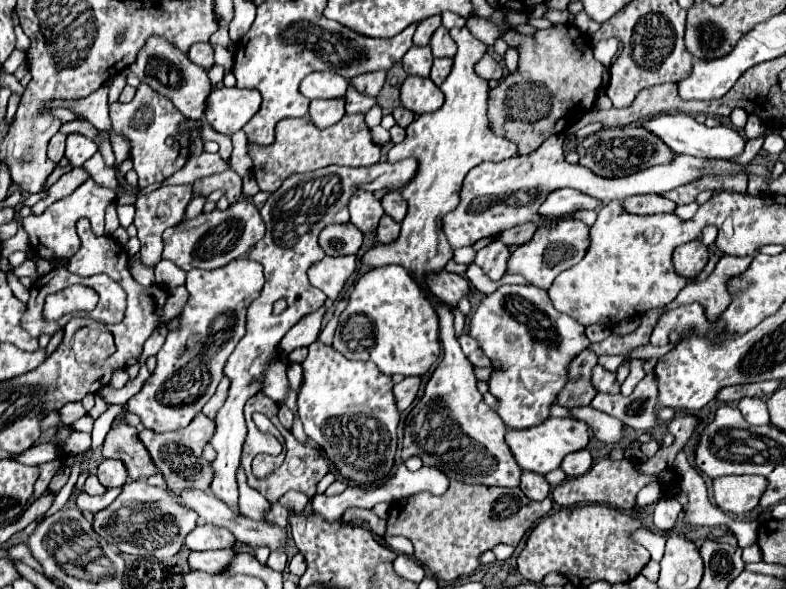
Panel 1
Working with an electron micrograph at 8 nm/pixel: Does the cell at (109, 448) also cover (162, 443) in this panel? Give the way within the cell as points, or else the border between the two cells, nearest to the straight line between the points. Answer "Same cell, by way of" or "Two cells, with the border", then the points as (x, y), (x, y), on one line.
Two cells, with the border (139, 434), (140, 439), (143, 441), (145, 448), (147, 448), (147, 450), (149, 451), (149, 454), (151, 455), (153, 462), (157, 465), (159, 473)

